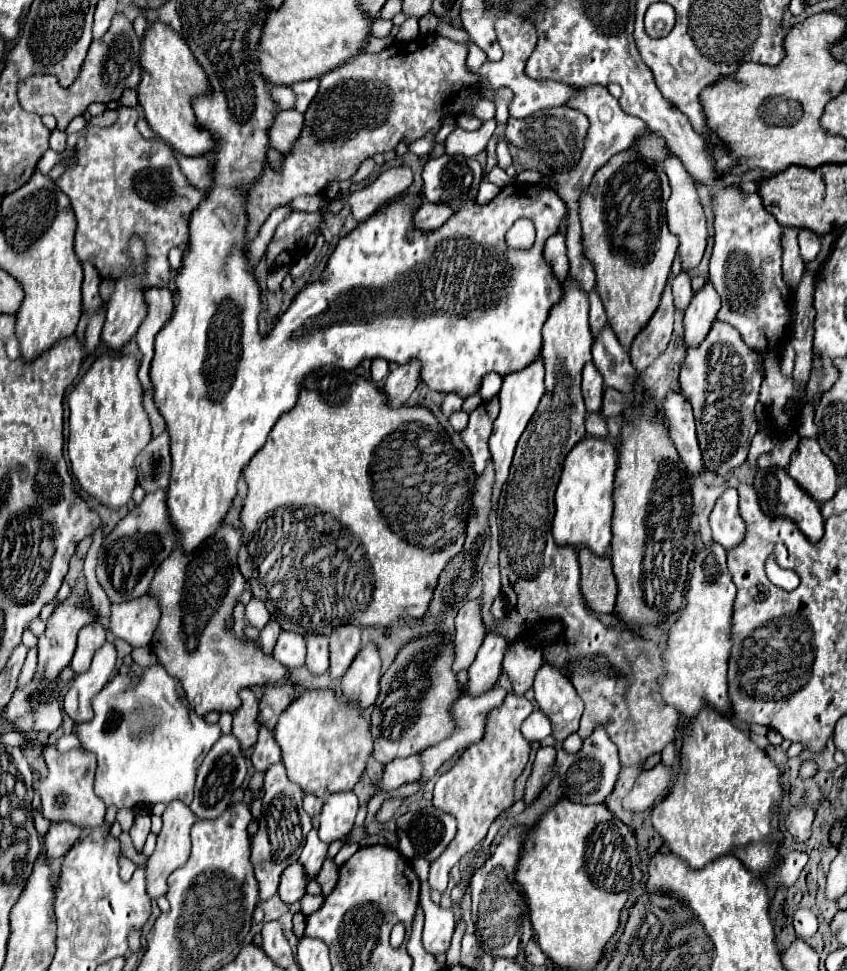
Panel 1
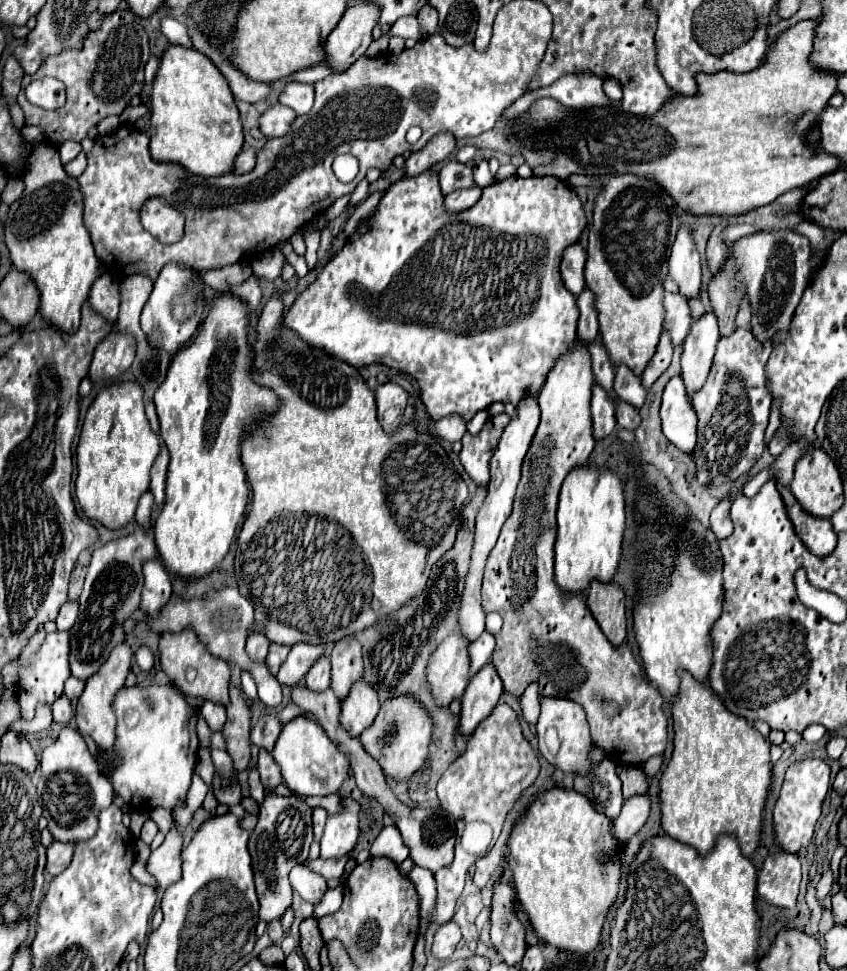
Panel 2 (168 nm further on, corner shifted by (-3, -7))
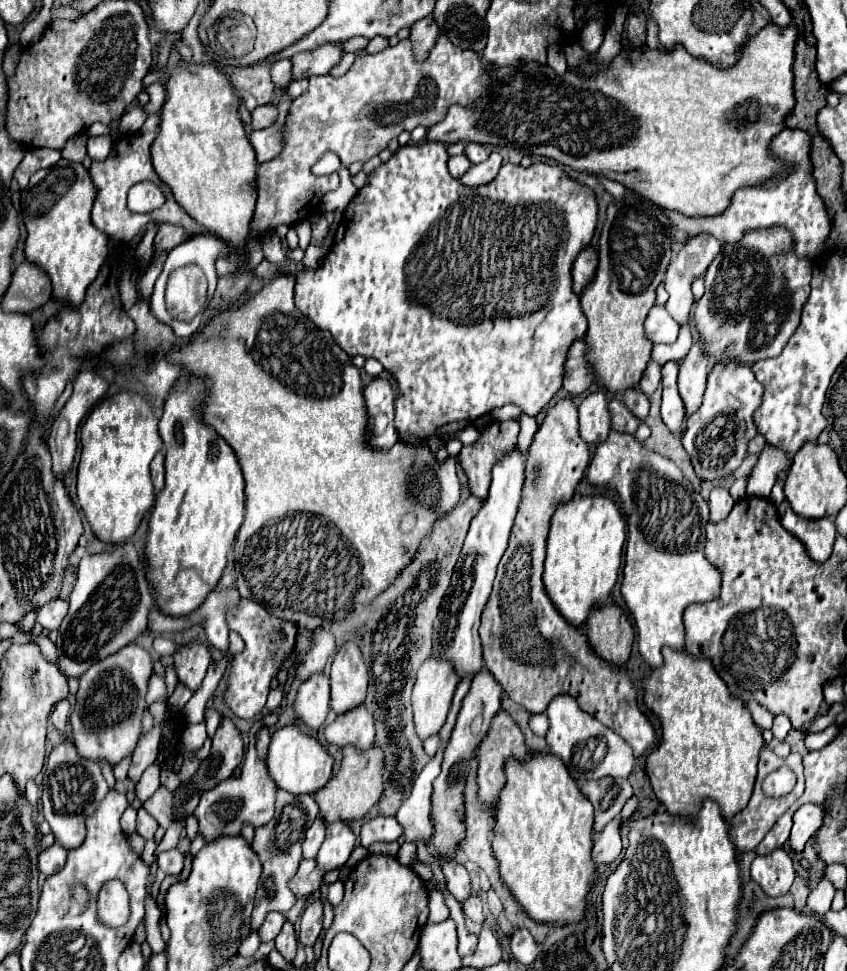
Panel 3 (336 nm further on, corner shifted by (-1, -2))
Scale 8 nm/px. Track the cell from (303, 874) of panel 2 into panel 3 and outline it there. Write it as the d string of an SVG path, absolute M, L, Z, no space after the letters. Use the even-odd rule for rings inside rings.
M313 901L305 913L301 915L301 923L299 923L299 941L307 947L313 947L319 933L323 929L323 905L321 901Z

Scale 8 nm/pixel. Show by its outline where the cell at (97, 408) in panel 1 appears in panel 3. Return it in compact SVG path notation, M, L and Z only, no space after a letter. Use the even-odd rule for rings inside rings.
M117 393L107 399L103 399L95 409L89 413L81 427L81 461L79 461L79 473L77 473L77 497L79 505L91 525L93 535L103 543L119 545L125 539L129 539L143 515L153 507L155 493L153 483L149 475L149 463L157 455L157 451L163 447L163 441L157 431L159 419L153 415L149 401L139 393Z

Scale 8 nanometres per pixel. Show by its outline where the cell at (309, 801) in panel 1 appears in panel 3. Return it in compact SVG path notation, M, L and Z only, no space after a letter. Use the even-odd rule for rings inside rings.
M317 817L317 821L307 829L305 833L305 841L303 841L303 857L305 859L315 859L317 857L317 851L321 847L325 839L325 825L323 825L323 819Z

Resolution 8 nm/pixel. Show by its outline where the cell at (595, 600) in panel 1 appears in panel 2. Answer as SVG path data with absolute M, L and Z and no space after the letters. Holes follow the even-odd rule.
M591 582L587 590L587 606L597 620L601 632L619 646L625 640L625 592L615 582Z

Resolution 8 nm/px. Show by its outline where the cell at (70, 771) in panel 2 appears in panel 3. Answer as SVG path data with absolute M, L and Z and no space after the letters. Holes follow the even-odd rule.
M71 741L61 743L51 751L43 771L41 803L43 803L43 815L49 821L55 839L65 849L77 849L77 845L81 845L81 841L85 839L85 817L95 813L99 801L105 797L107 791L109 787L101 775L99 763L79 757Z

